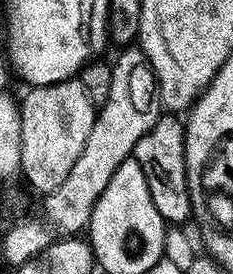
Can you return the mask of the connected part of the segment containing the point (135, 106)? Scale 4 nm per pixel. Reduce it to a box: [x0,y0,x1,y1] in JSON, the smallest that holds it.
[44,46,163,234]

